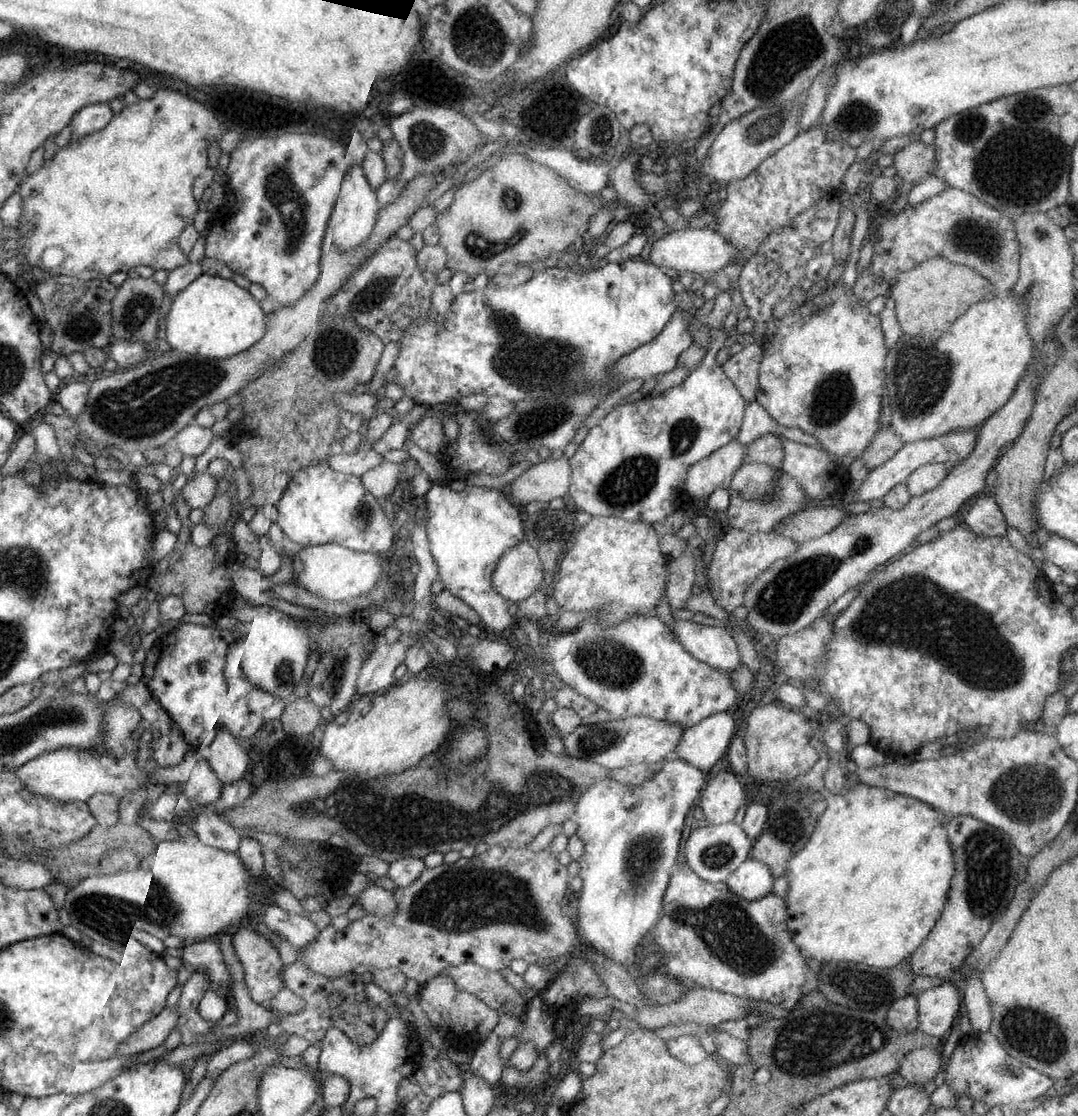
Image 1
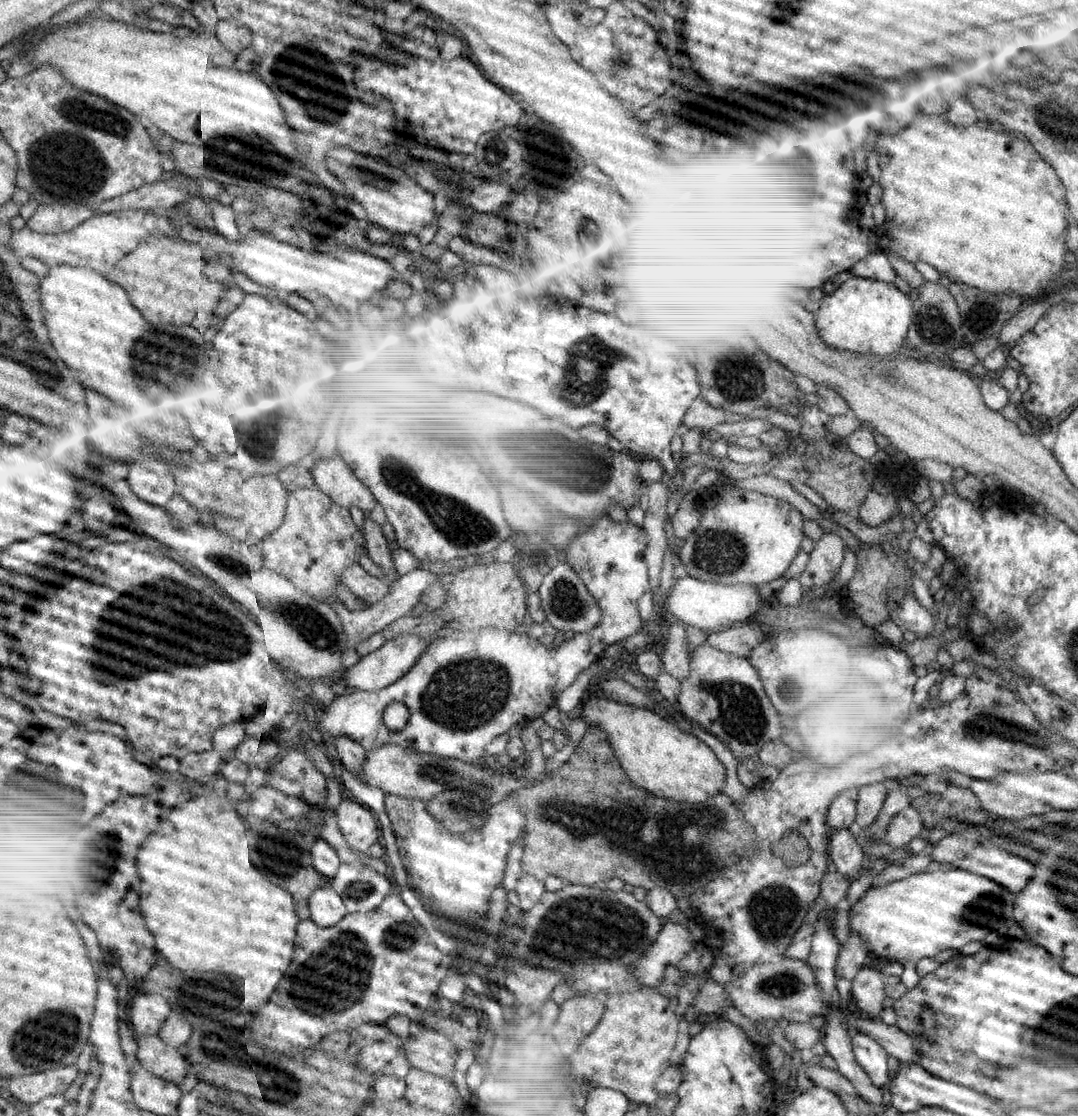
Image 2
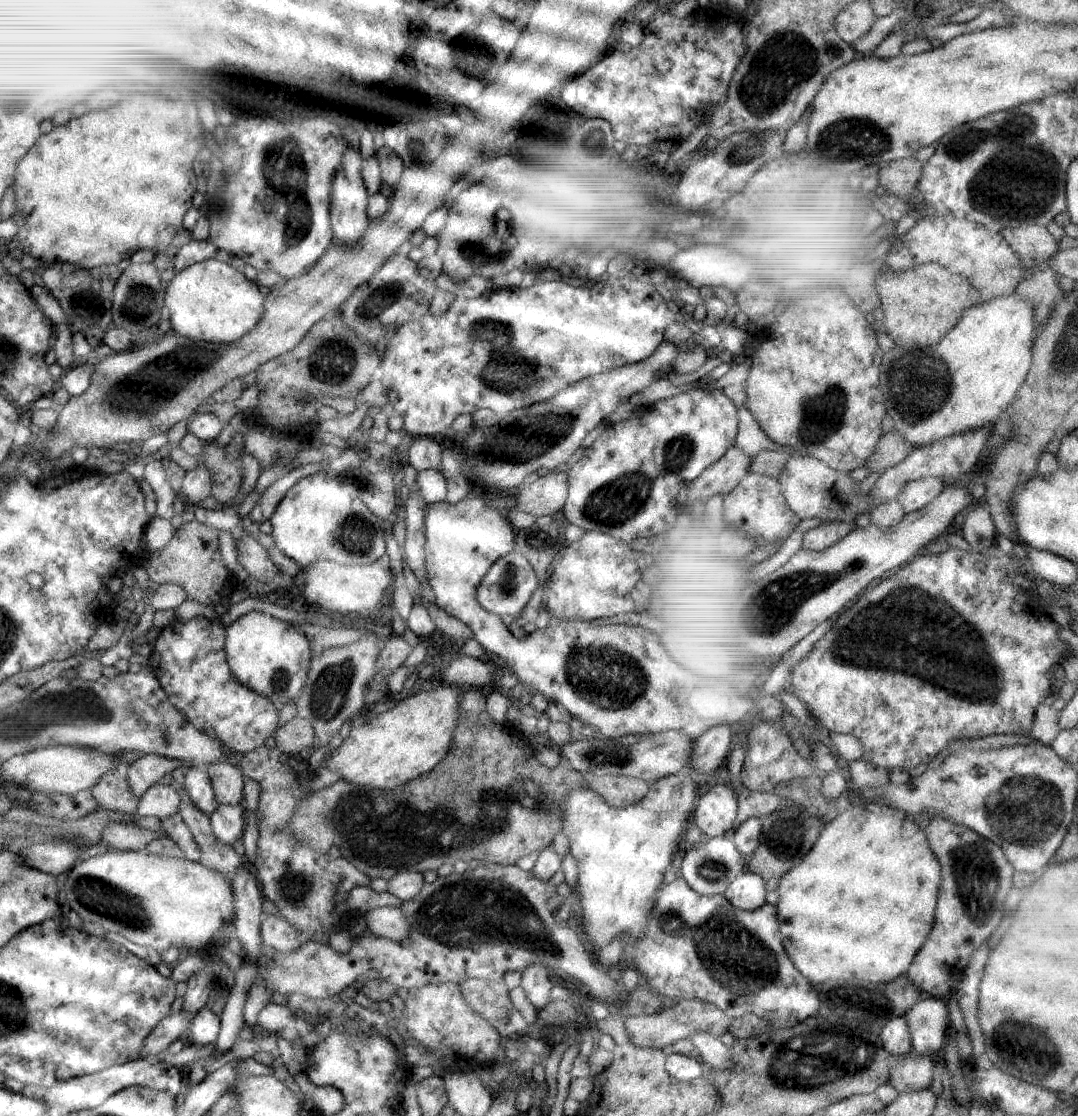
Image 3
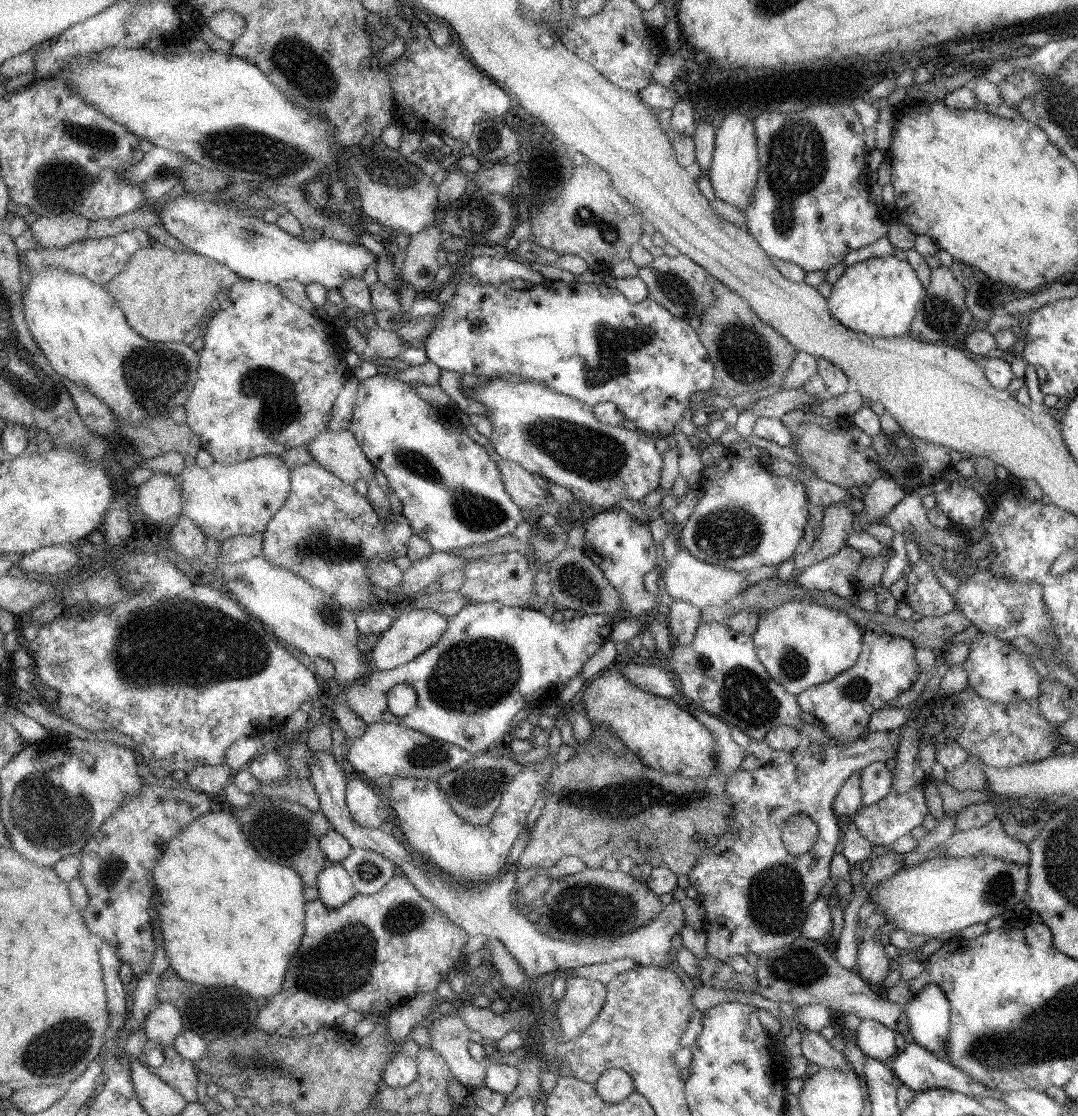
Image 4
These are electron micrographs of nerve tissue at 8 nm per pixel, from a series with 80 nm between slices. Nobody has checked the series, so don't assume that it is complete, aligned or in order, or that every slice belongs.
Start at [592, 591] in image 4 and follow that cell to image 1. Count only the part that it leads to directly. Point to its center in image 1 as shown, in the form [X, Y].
[519, 574]

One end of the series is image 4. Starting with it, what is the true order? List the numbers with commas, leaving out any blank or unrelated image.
4, 2, 3, 1

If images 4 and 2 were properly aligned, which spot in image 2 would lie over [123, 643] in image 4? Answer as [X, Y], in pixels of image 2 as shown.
[115, 632]

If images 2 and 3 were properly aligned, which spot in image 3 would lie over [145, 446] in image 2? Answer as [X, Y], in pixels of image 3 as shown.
[923, 459]

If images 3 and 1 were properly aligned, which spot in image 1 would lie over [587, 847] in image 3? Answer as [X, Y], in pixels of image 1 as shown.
[591, 832]

